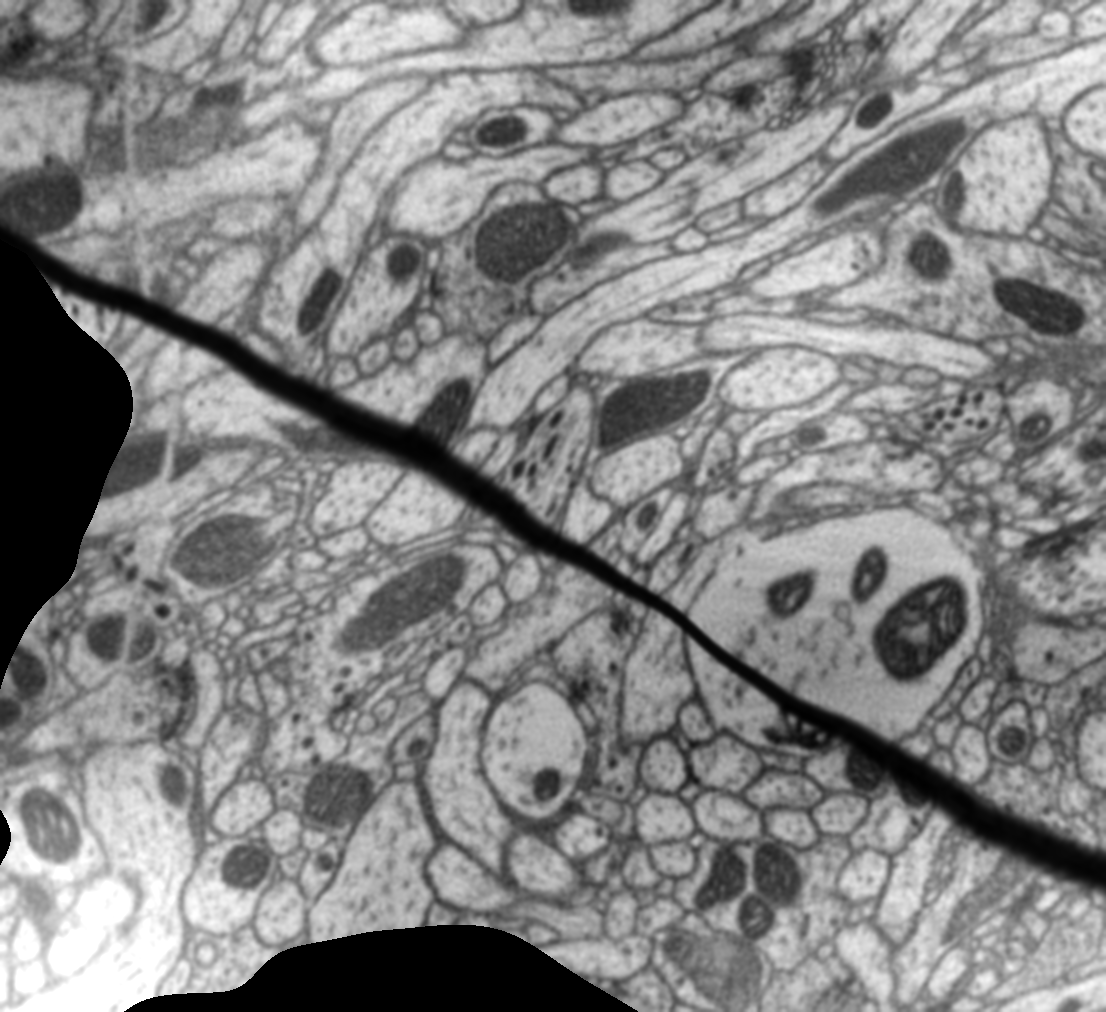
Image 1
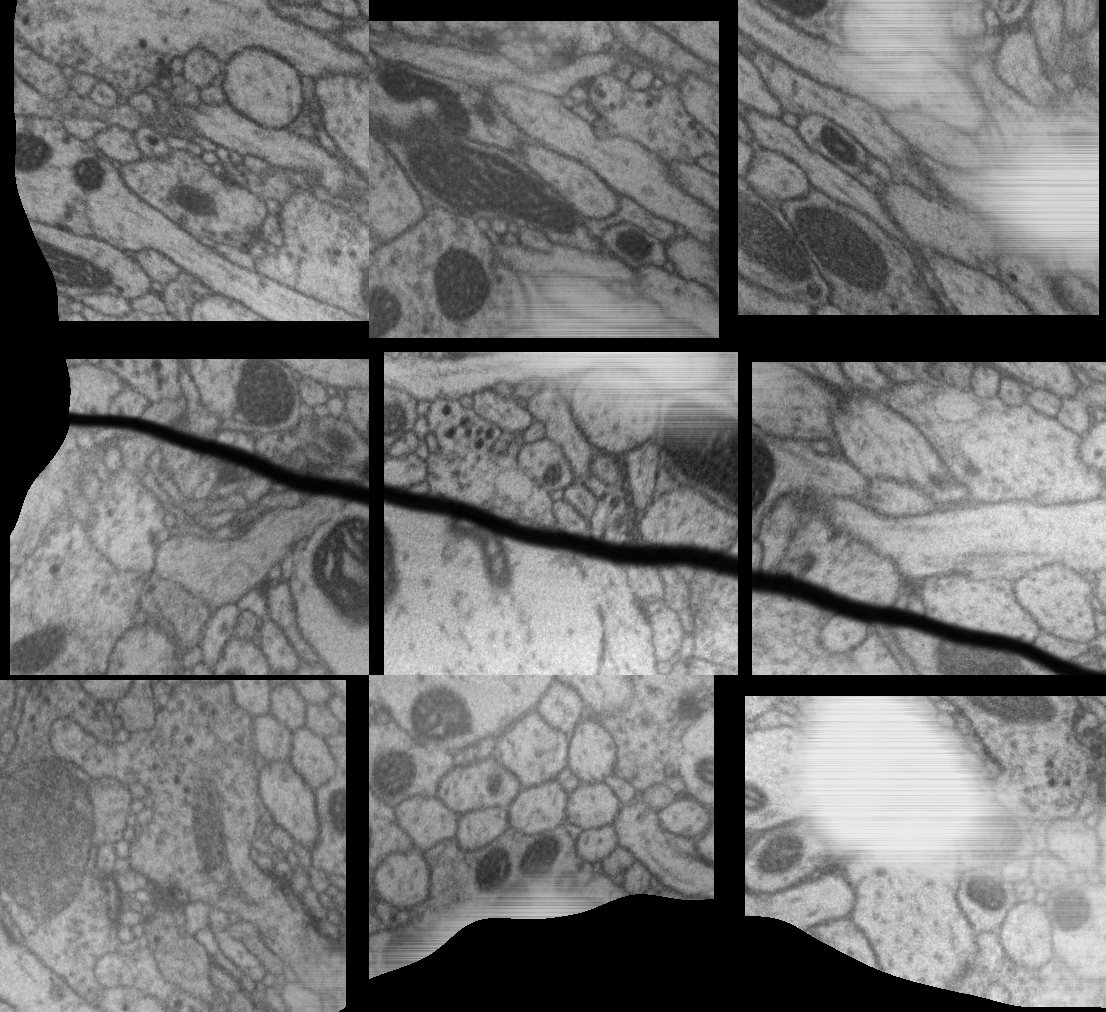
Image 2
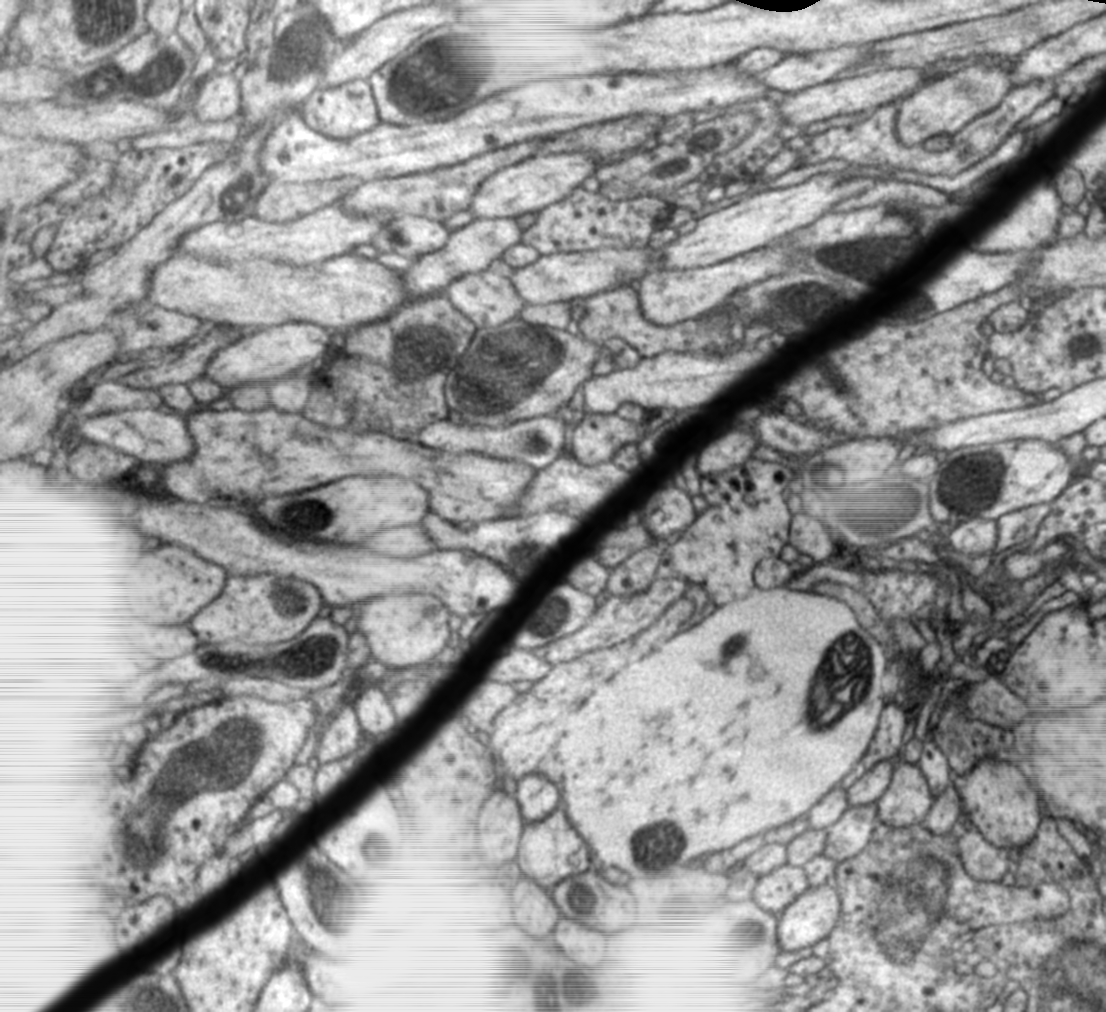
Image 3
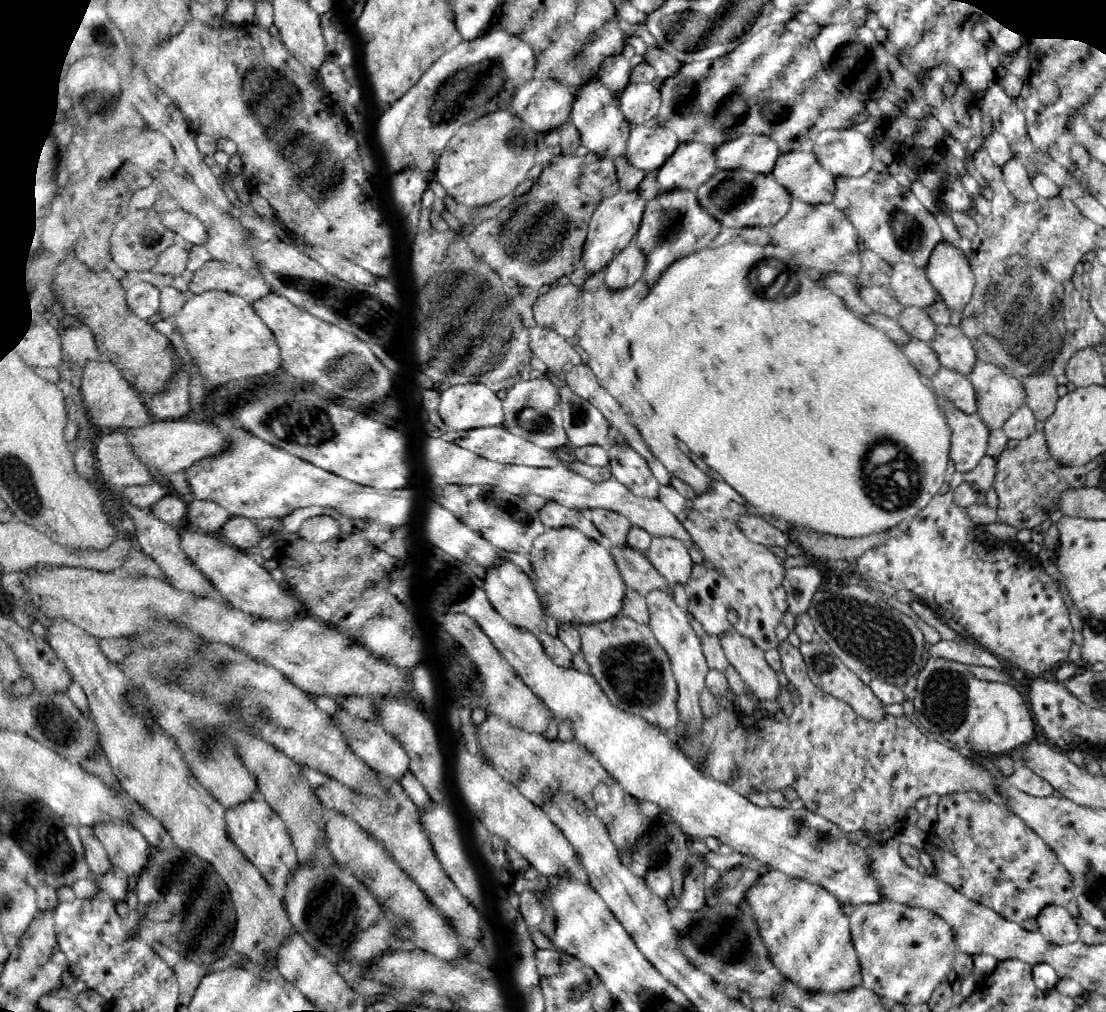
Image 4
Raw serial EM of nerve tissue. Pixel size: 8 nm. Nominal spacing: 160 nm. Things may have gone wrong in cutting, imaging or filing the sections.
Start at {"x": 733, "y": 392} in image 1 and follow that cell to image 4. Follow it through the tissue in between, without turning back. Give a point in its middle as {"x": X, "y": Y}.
{"x": 578, "y": 580}

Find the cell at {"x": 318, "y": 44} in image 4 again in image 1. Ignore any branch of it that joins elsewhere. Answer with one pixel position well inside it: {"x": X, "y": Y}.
{"x": 244, "y": 804}

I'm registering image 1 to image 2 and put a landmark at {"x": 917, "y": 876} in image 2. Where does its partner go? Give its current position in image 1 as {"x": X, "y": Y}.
{"x": 389, "y": 846}

